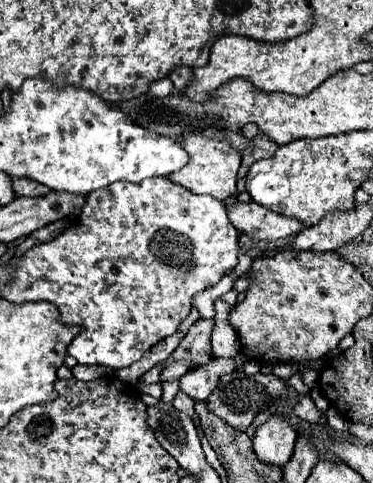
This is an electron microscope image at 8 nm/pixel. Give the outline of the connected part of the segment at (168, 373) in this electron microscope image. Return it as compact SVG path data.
M172 363L170 367L162 369L160 381L162 381L162 383L164 383L164 381L178 381L178 379L182 377L182 373L186 373L186 367L182 367L180 363Z

